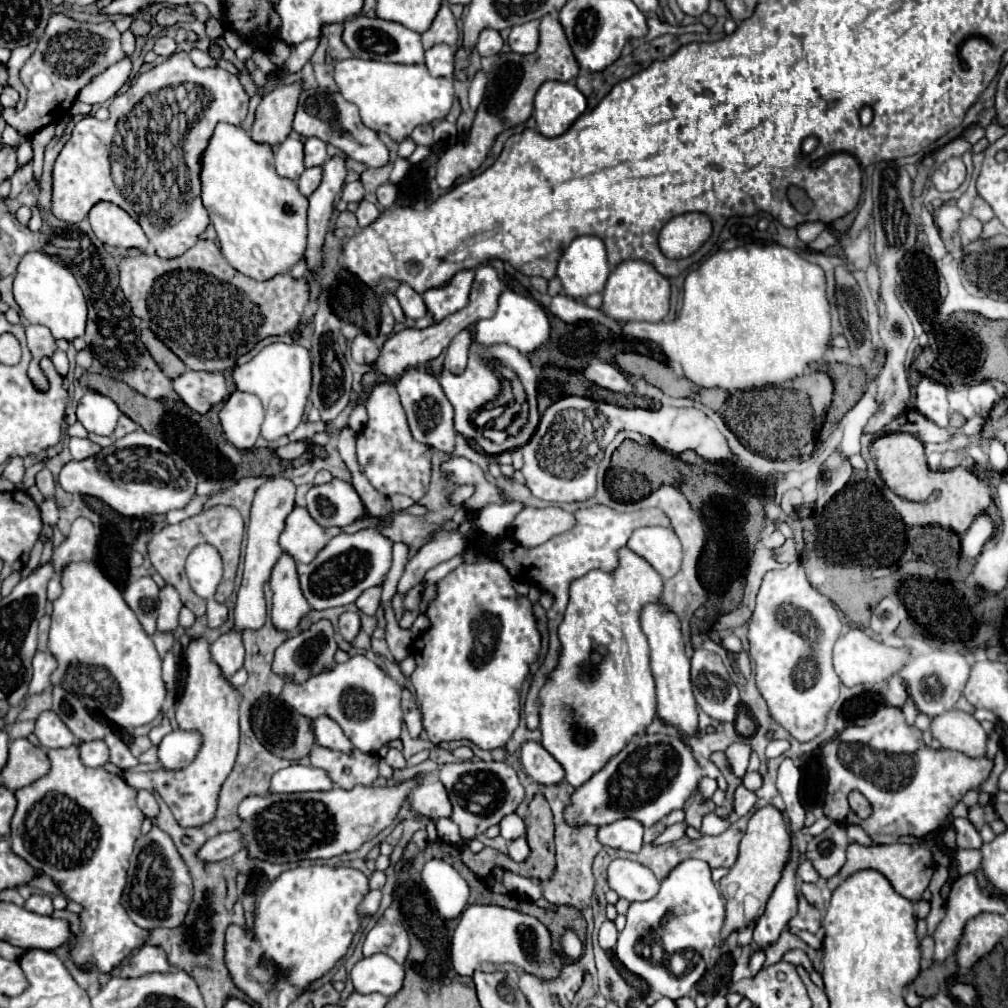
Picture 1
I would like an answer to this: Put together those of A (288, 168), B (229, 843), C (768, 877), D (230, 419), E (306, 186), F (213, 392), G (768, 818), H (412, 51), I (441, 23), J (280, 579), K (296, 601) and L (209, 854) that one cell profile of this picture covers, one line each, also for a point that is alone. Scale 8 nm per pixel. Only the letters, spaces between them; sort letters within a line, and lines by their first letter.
A
B L
C G
D
E
F
H
I
J K

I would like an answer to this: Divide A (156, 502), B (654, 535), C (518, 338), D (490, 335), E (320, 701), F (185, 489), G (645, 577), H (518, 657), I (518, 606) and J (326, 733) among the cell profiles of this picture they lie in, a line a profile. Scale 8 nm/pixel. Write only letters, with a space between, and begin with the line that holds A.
A F
B
C D
E
G
H I
J

